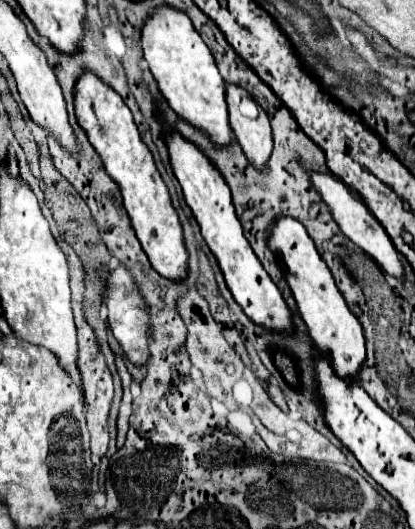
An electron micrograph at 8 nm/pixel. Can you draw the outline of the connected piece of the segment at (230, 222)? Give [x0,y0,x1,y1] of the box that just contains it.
[168,133,292,333]

